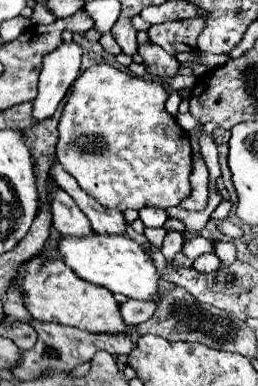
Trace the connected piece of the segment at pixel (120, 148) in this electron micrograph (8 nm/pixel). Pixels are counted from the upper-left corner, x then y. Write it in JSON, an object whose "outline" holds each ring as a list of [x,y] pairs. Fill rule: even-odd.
{"outline":[[[91,65],[75,81],[71,97],[69,97],[65,109],[63,109],[63,115],[61,115],[61,121],[59,121],[59,141],[57,141],[57,151],[55,151],[57,161],[63,165],[63,169],[69,175],[73,175],[77,179],[79,187],[83,191],[87,191],[93,199],[97,199],[103,207],[113,207],[113,209],[119,209],[119,211],[125,211],[125,209],[137,209],[139,211],[145,205],[153,205],[153,207],[161,207],[161,209],[179,205],[183,199],[187,199],[191,195],[189,175],[191,175],[191,169],[193,169],[193,165],[191,165],[193,163],[193,155],[191,155],[191,145],[189,145],[187,133],[179,127],[175,117],[165,111],[167,97],[169,97],[169,91],[159,81],[151,81],[147,77],[135,77],[135,75],[129,75],[129,73],[123,73],[123,71],[115,69],[111,65]]]}

